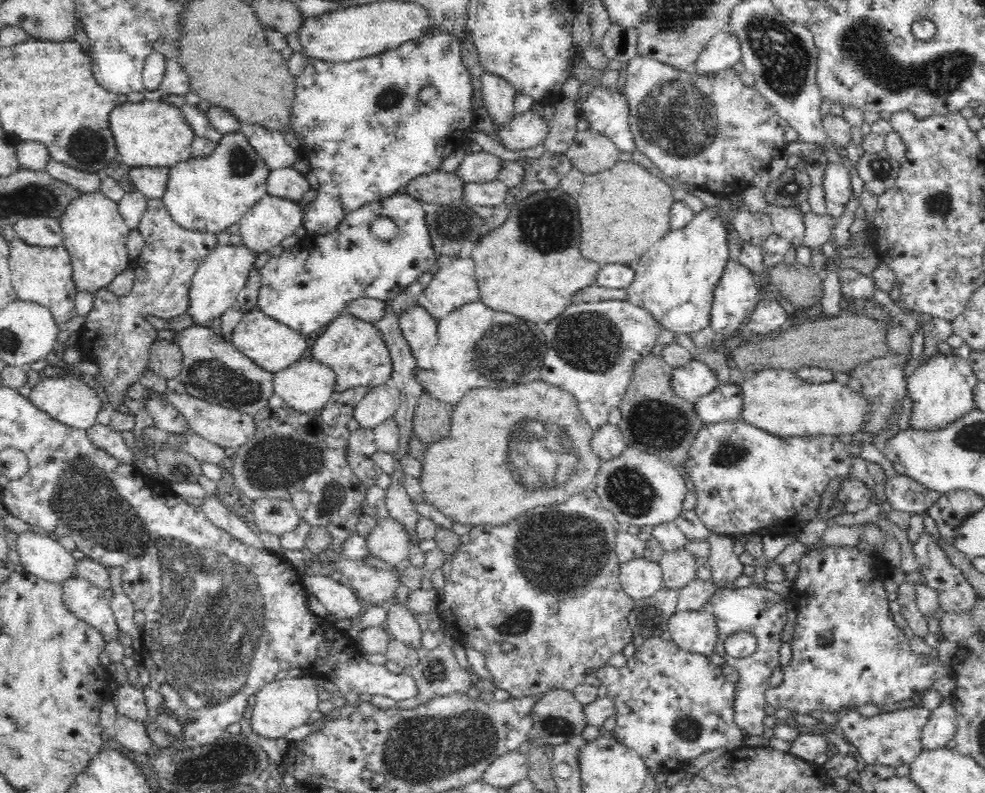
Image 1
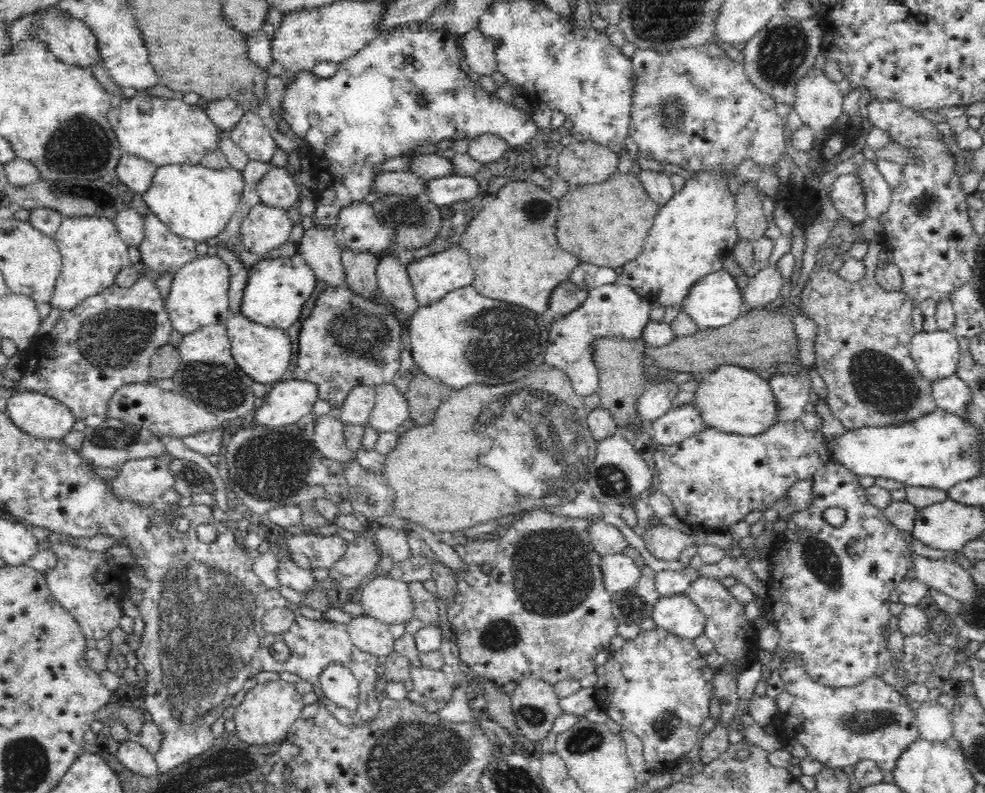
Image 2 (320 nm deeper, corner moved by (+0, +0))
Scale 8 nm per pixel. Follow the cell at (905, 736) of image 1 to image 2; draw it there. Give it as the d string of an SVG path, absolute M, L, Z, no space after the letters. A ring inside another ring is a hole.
M792 656L782 661L779 672L783 680L783 690L774 699L778 703L778 714L771 725L782 742L800 742L808 751L808 757L826 767L855 767L858 762L869 759L885 772L893 772L900 756L912 742L921 738L915 715L915 706L906 699L901 688L885 683L882 677L868 678L854 688L832 688L814 682L804 672L799 657Z

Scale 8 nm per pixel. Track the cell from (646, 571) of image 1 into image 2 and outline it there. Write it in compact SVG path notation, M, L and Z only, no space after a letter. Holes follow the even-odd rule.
M624 554L604 555L602 563L604 583L611 593L634 588L642 578L641 568Z

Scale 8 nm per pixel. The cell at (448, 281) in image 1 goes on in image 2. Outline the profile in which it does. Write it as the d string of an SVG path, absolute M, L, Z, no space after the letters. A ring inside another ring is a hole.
M459 245L452 246L444 252L426 256L422 260L414 260L407 269L416 299L421 307L430 306L432 302L442 300L446 294L473 286L475 282L474 269L470 264L468 251Z

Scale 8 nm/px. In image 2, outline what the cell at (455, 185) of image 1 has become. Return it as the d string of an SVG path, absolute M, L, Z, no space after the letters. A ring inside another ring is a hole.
M410 170L381 172L376 180L376 191L381 194L420 196L428 192L427 180Z

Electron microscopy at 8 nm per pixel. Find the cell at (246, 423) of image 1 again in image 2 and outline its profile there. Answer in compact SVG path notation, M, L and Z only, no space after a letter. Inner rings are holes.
M147 382L122 386L116 390L106 416L122 419L130 424L142 425L160 438L173 436L175 440L190 434L224 429L224 422L220 421L212 411L206 410L180 393L163 390Z

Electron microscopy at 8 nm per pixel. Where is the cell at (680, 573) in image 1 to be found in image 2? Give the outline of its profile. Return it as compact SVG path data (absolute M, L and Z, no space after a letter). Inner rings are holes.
M656 524L644 531L642 538L648 551L656 560L679 560L686 546L694 544L694 533L689 535L683 531Z

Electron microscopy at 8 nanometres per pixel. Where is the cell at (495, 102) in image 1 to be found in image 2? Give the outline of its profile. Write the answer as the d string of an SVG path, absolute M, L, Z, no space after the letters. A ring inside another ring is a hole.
M477 29L463 36L462 55L465 67L480 76L492 76L498 71L495 57L495 46L484 39Z

